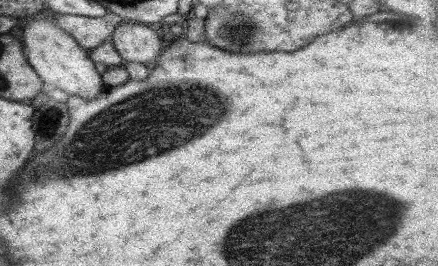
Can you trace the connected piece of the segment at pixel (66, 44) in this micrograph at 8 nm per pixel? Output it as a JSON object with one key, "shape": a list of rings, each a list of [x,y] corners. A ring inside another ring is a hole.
{"shape":[[[40,16],[26,22],[28,26],[20,32],[20,42],[28,64],[40,77],[46,88],[57,88],[69,96],[86,100],[96,99],[103,91],[104,84],[100,71],[94,69],[94,63],[88,58],[87,50],[80,48],[69,34],[60,30],[52,21],[52,16]]]}

